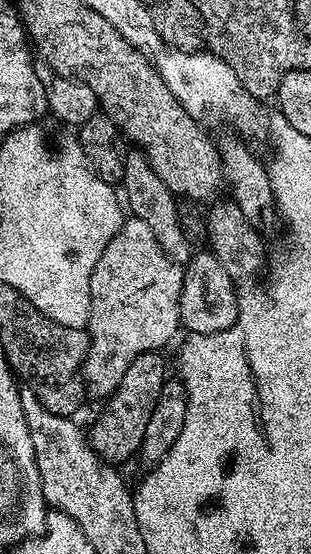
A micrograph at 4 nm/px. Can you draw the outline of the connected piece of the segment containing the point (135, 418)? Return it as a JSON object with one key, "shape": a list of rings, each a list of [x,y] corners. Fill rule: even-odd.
{"shape":[[[160,352],[138,354],[138,358],[130,362],[116,391],[107,397],[105,404],[108,405],[105,406],[104,413],[93,422],[92,429],[87,429],[88,443],[104,463],[120,466],[123,460],[139,453],[146,434],[146,422],[150,422],[150,410],[154,410],[154,402],[158,394],[162,394],[162,386],[170,376],[168,364],[162,357]]]}

